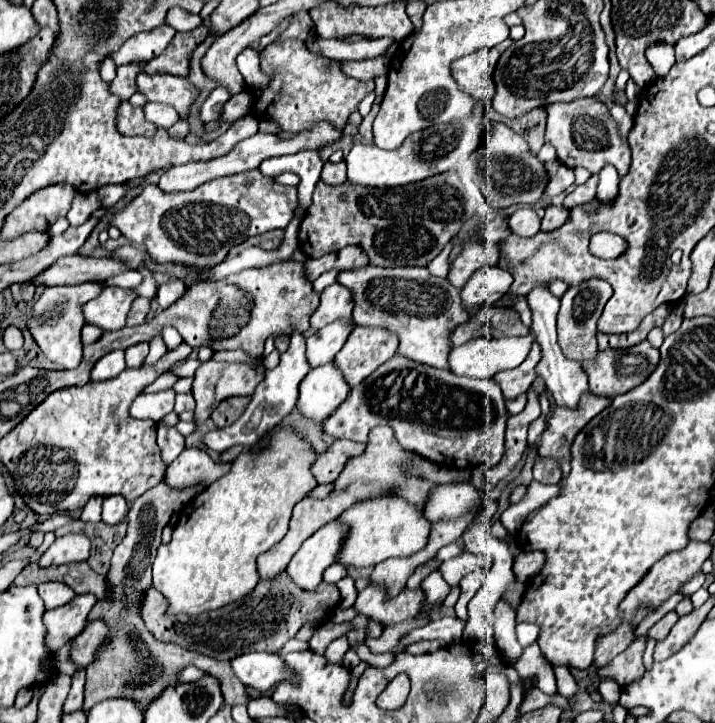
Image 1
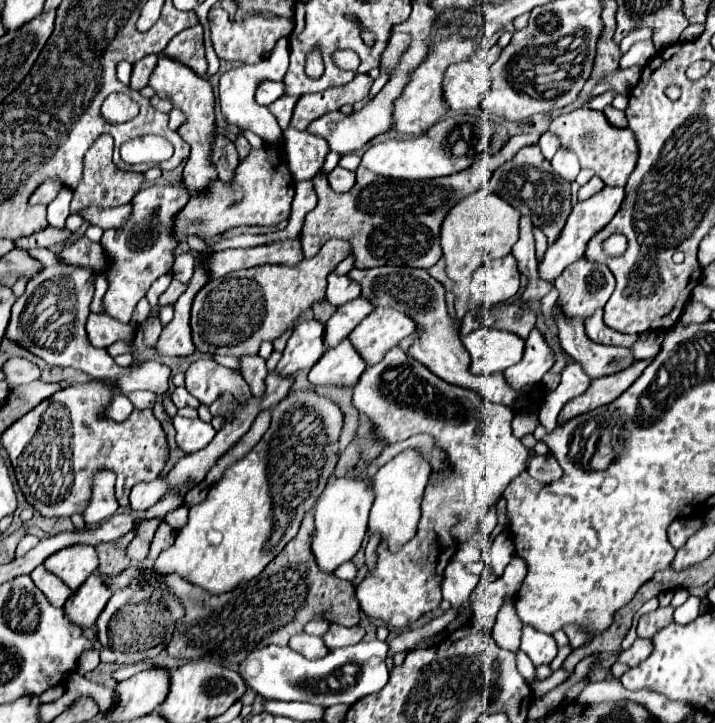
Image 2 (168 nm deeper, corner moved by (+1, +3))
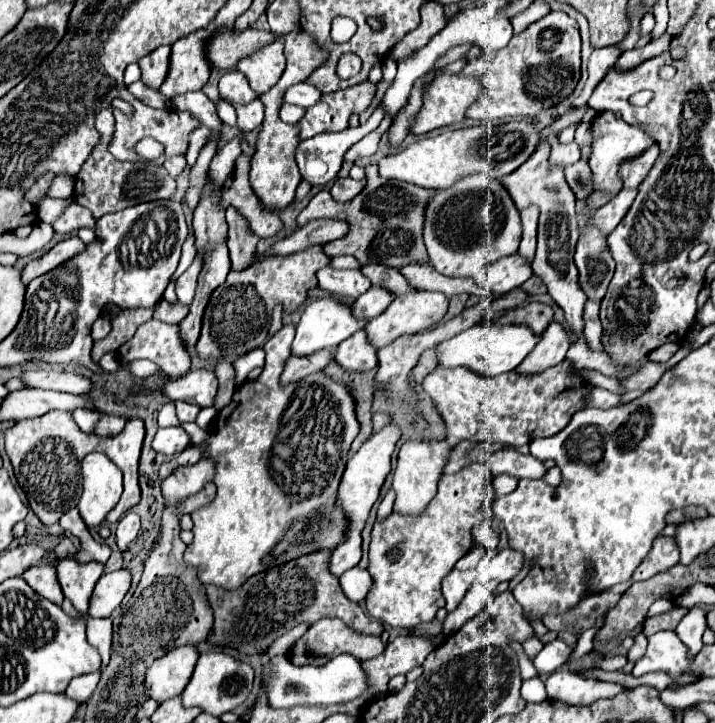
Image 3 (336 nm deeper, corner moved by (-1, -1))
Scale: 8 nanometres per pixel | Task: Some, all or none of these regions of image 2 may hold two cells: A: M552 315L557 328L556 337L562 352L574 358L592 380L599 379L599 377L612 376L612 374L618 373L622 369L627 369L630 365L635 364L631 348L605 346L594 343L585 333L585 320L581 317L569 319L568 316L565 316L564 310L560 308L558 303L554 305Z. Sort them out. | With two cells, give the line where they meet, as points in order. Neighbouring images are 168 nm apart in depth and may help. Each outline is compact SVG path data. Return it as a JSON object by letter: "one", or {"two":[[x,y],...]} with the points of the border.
{"A":"one"}

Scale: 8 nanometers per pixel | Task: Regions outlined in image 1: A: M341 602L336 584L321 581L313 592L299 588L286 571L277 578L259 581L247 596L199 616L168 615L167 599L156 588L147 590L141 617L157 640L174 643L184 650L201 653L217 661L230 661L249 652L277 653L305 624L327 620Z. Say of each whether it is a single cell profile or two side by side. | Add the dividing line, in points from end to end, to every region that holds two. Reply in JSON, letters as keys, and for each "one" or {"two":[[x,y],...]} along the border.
{"A":"one"}

